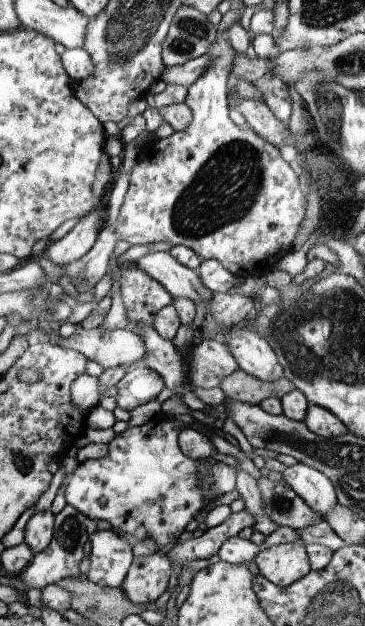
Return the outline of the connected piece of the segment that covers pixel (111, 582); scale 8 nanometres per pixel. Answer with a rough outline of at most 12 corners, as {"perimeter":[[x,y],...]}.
{"perimeter":[[113,530],[96,531],[87,580],[121,588],[134,555]]}

